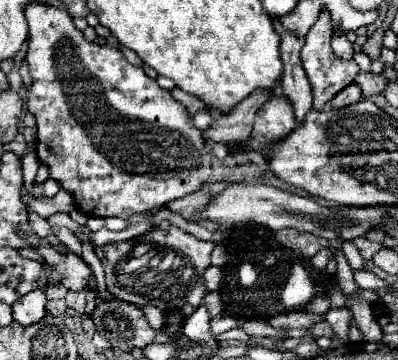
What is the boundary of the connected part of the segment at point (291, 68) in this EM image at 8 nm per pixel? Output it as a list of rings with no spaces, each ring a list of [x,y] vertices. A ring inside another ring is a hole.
[[[273,19],[273,25],[275,25],[275,31],[281,35],[279,51],[281,51],[281,61],[283,61],[283,77],[281,77],[283,95],[291,101],[297,121],[301,121],[307,115],[307,111],[311,109],[311,85],[307,81],[305,69],[299,59],[305,39],[299,39],[299,37],[287,33],[279,25],[279,19]],[[285,37],[289,37],[289,41],[285,41]]]

